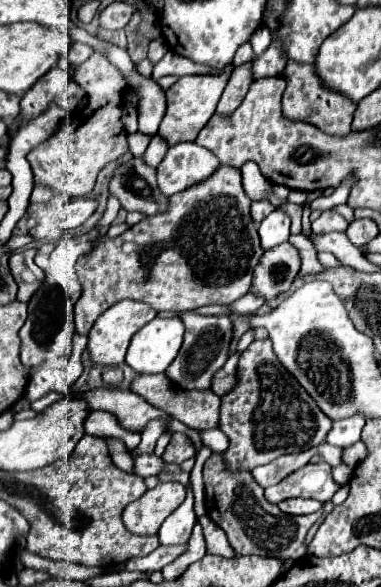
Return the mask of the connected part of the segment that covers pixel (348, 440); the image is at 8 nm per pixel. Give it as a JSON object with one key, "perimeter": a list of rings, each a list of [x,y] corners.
{"perimeter":[[[355,413],[353,417],[347,417],[341,421],[333,421],[333,427],[327,435],[327,443],[343,449],[351,447],[353,443],[359,441],[363,425],[365,425],[365,417],[361,417],[361,413]]]}

